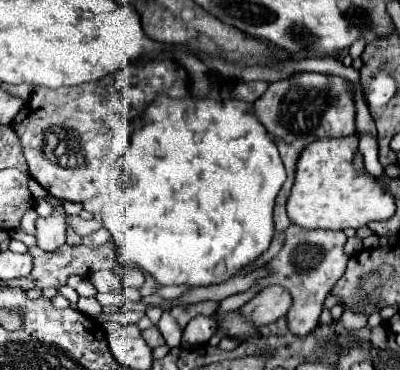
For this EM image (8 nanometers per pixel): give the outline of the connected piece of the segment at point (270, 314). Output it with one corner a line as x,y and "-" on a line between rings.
266,287
242,307
242,313
248,321
254,321
256,325
268,325
286,315
290,303
292,297
284,287

